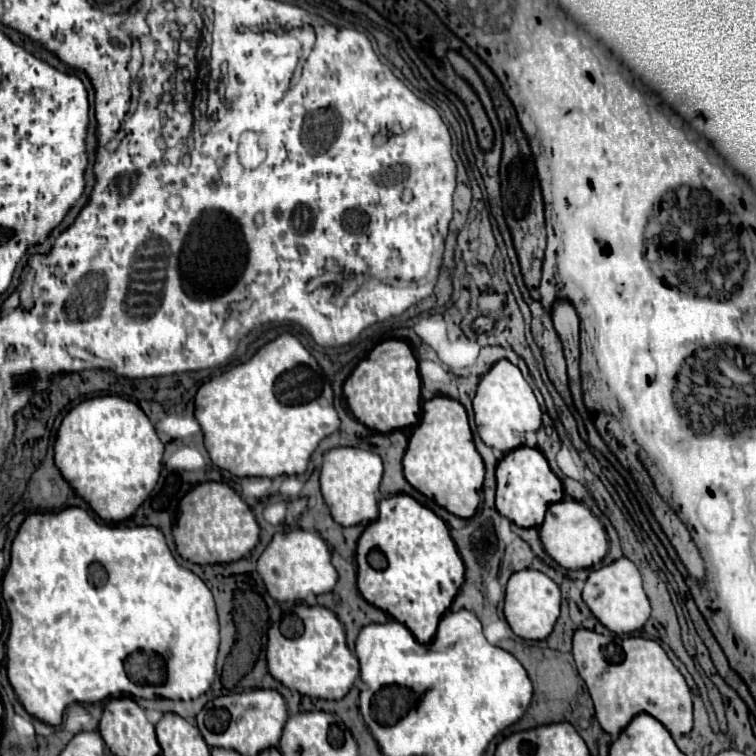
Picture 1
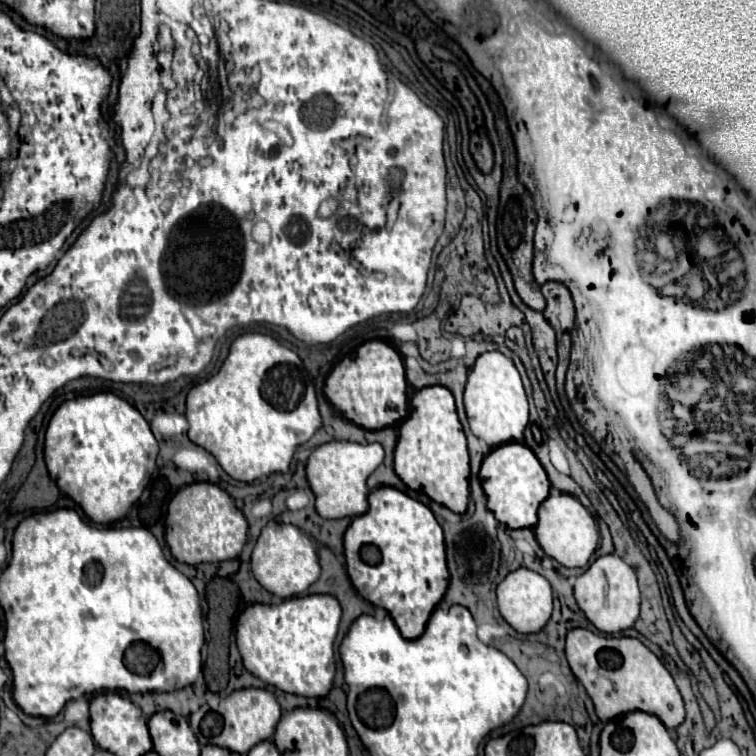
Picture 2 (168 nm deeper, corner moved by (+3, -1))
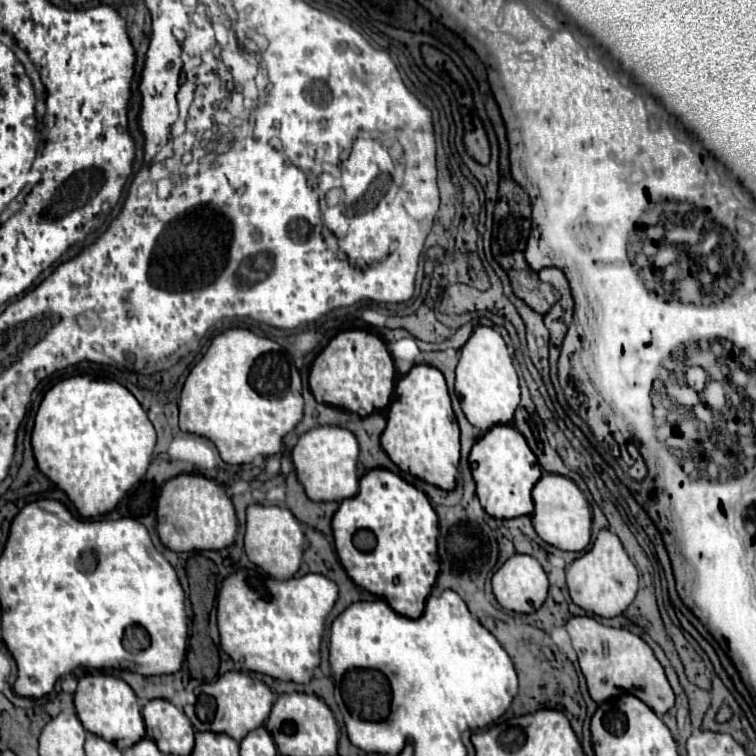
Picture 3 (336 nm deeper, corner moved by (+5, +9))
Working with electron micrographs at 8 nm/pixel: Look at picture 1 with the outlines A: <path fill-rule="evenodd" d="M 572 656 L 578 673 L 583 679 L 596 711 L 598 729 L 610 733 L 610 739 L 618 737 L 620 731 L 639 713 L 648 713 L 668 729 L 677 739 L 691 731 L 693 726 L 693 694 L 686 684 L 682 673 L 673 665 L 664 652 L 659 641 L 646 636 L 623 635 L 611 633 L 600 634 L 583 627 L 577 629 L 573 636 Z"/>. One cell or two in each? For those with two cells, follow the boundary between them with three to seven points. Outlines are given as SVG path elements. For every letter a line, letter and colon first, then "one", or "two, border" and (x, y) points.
A: one

